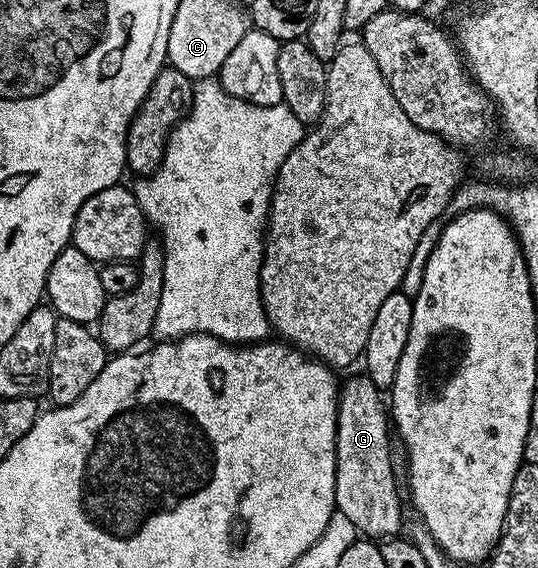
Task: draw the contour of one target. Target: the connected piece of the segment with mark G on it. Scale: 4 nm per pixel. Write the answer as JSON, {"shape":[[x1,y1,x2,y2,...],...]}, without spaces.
{"shape":[[358,372,351,376,347,382,343,381,340,386,340,393,338,395,338,431,336,432,336,492,334,493,334,504,336,510,348,516,352,520,357,533,365,536,370,540,385,540,391,536,397,535,398,530,402,526,402,502,398,499,398,482,394,479,394,462,390,459,390,434,392,438,392,426,388,421,388,406,382,403,384,398,383,391,376,388,376,384,372,384,370,377,364,372]]}

